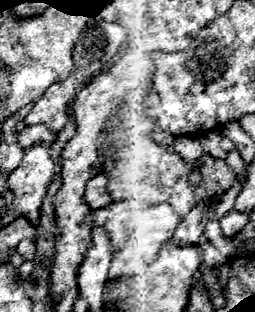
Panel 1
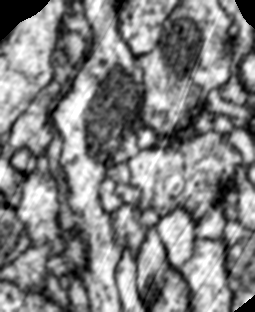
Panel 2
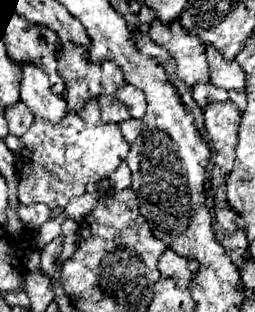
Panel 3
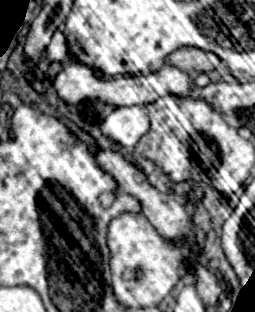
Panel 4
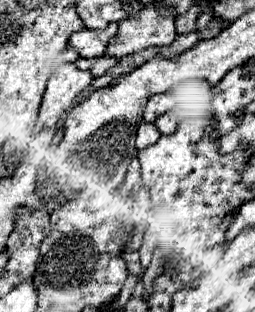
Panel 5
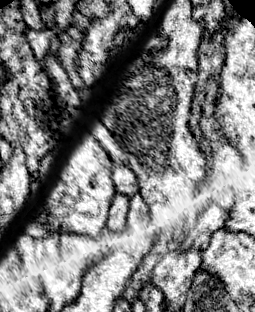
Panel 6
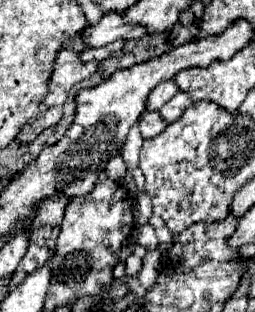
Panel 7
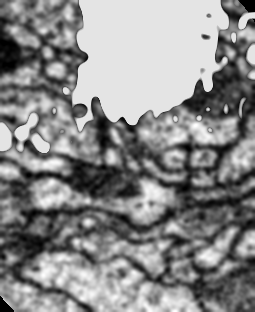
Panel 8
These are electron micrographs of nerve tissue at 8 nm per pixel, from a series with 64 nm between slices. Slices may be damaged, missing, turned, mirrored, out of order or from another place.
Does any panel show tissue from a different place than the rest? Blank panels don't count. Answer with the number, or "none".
4

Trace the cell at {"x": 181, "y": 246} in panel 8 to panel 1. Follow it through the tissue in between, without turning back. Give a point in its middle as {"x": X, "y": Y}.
{"x": 28, "y": 135}

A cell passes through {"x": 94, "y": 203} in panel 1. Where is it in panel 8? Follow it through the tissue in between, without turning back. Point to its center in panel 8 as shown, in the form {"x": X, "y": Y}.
{"x": 203, "y": 179}

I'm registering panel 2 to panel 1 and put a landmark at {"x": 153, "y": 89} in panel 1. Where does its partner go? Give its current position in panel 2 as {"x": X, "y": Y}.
{"x": 144, "y": 92}

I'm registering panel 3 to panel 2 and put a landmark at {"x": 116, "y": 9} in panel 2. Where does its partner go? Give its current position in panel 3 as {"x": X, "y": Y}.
{"x": 207, "y": 286}

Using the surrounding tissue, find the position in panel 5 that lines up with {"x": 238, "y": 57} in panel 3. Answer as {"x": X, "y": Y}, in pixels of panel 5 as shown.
{"x": 79, "y": 24}

